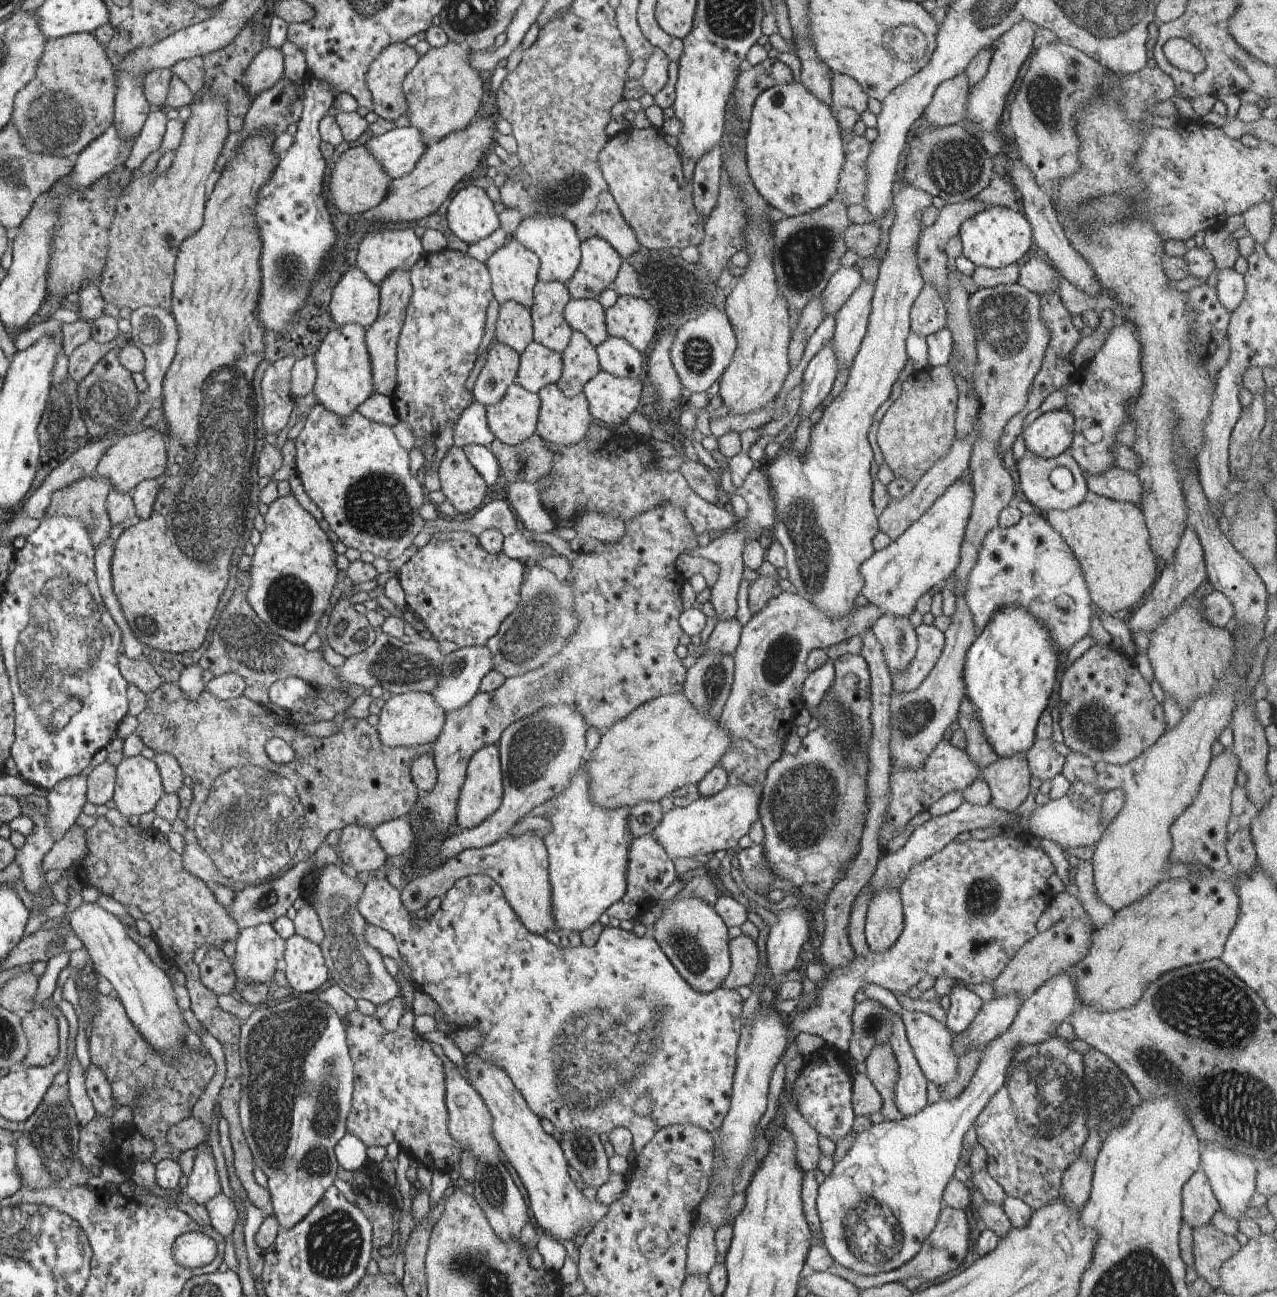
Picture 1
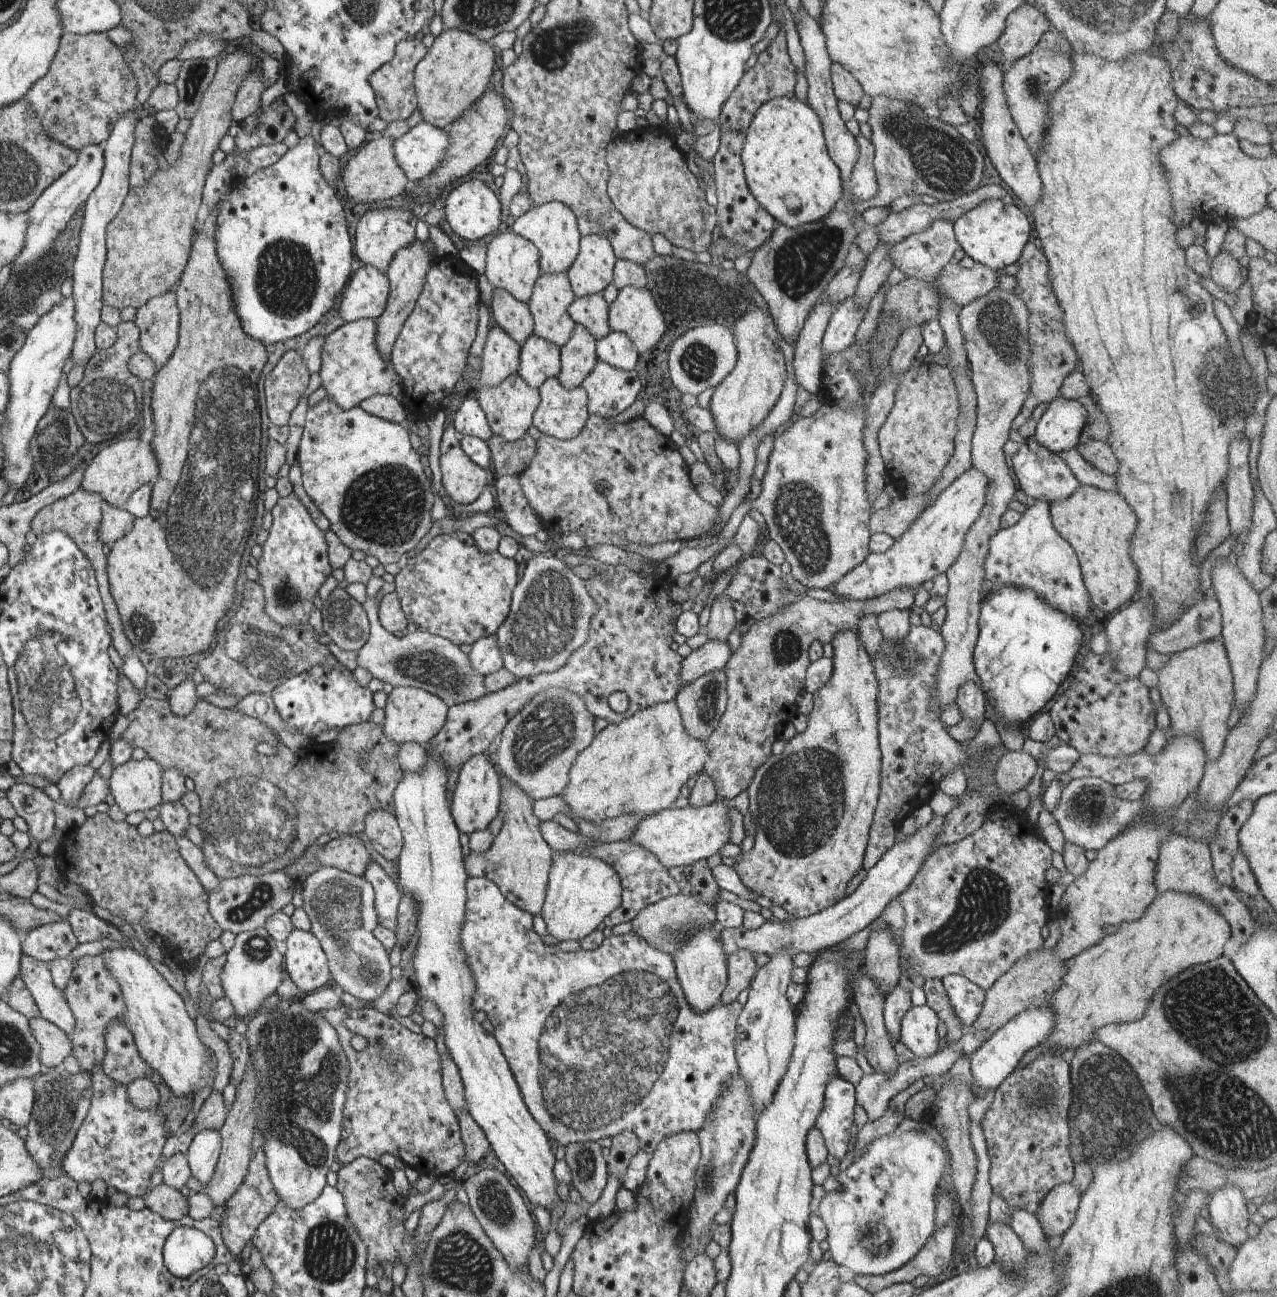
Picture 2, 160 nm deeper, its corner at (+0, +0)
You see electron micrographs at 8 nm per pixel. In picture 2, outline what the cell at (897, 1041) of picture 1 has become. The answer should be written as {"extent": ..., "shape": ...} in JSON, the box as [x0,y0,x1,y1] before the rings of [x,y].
{"extent":[882,985,911,1040],"shape":[[[896,985],[893,990],[891,989],[891,993],[885,996],[882,1020],[888,1036],[893,1040],[899,1038],[901,1018],[911,1006],[910,993],[899,985]]]}

